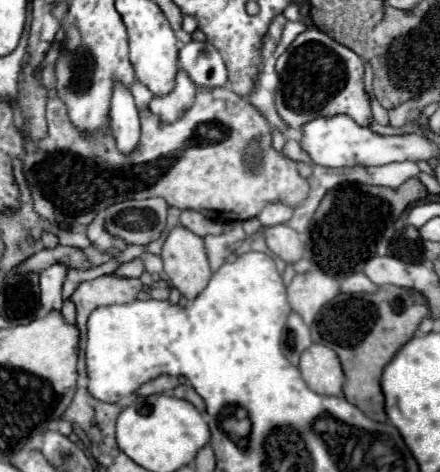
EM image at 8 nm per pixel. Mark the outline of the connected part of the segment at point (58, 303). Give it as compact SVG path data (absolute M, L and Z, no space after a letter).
M54 264L40 274L40 304L46 312L62 308L62 282L66 278L66 264Z

